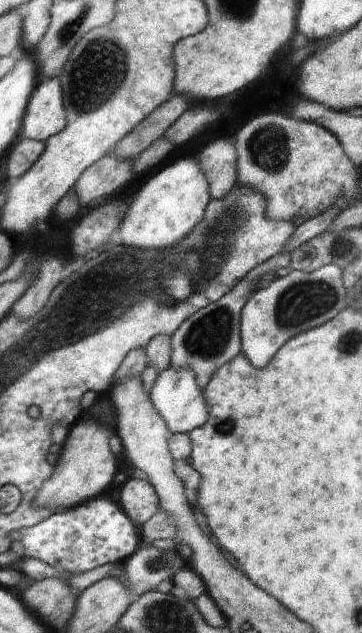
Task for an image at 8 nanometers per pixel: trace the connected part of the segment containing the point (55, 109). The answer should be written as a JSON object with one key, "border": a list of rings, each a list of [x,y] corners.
{"border":[[[53,77],[49,81],[43,81],[43,84],[35,89],[30,105],[27,105],[23,138],[46,142],[49,137],[61,133],[66,122],[59,79]]]}

